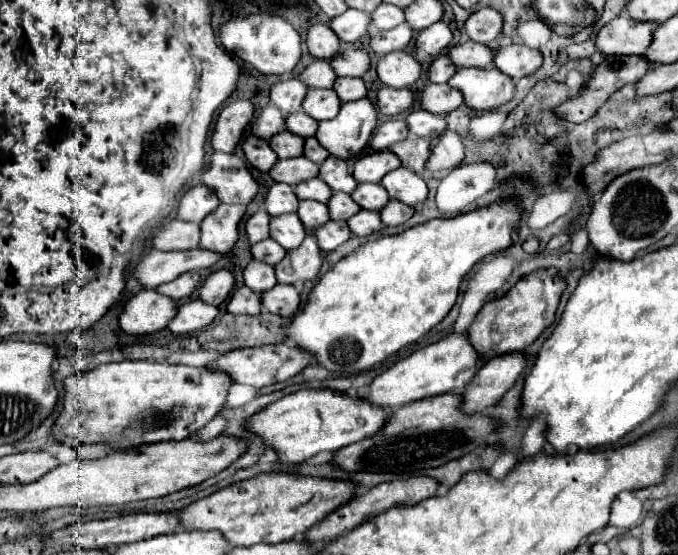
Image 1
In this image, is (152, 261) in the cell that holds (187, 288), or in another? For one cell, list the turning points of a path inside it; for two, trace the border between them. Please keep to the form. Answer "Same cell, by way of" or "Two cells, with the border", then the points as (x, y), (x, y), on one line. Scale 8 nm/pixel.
Two cells, with the border (156, 289), (161, 284), (172, 282), (185, 272), (193, 270), (199, 272)

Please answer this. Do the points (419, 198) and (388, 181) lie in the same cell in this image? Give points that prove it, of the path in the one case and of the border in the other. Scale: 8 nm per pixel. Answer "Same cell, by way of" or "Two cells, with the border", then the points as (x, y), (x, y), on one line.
Same cell, by way of (419, 197)

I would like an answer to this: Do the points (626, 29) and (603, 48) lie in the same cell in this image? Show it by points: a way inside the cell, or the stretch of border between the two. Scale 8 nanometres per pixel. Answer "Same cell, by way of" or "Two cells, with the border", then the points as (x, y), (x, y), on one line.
Same cell, by way of (617, 40)

